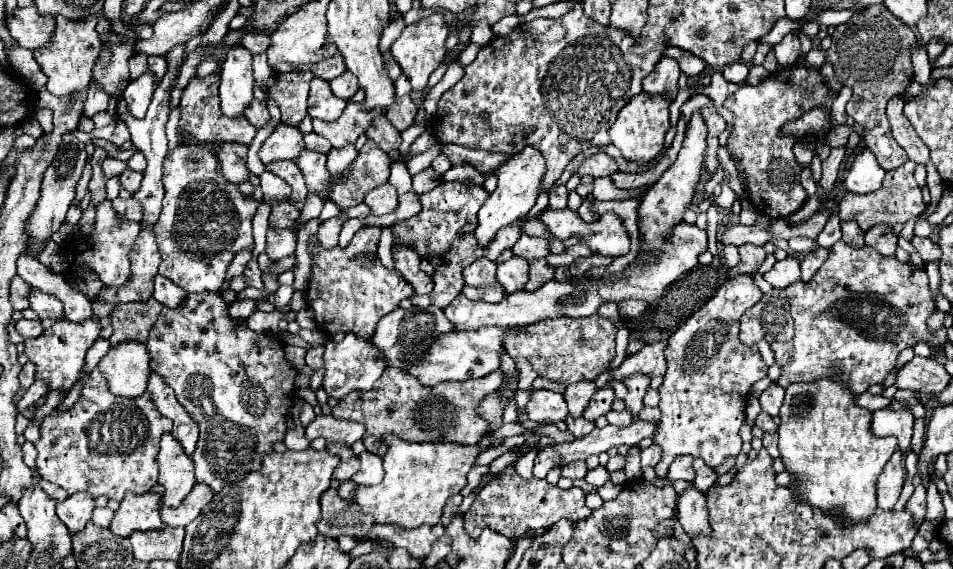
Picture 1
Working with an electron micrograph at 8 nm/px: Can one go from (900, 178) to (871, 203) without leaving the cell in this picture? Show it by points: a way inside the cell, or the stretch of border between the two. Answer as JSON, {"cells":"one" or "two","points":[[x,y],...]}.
{"cells":"one","points":[[885,193]]}

